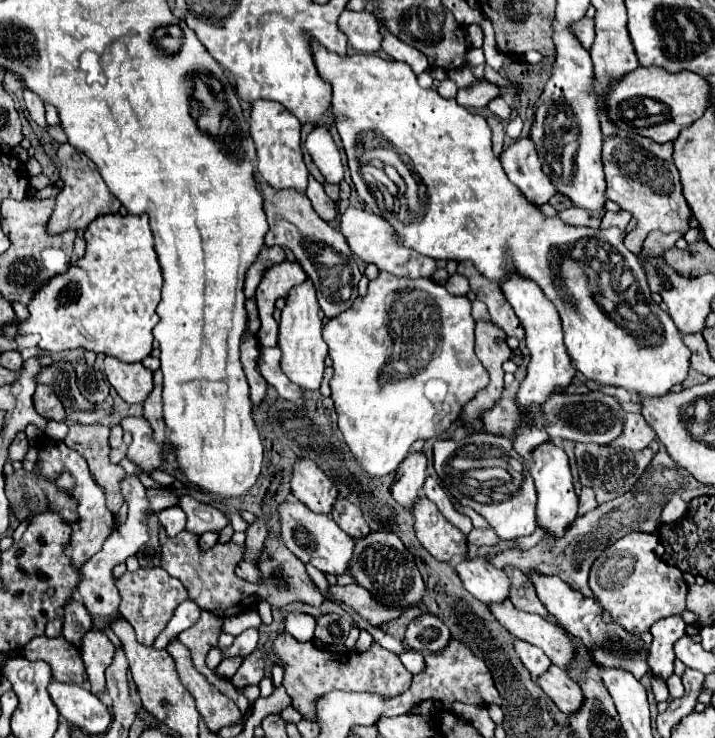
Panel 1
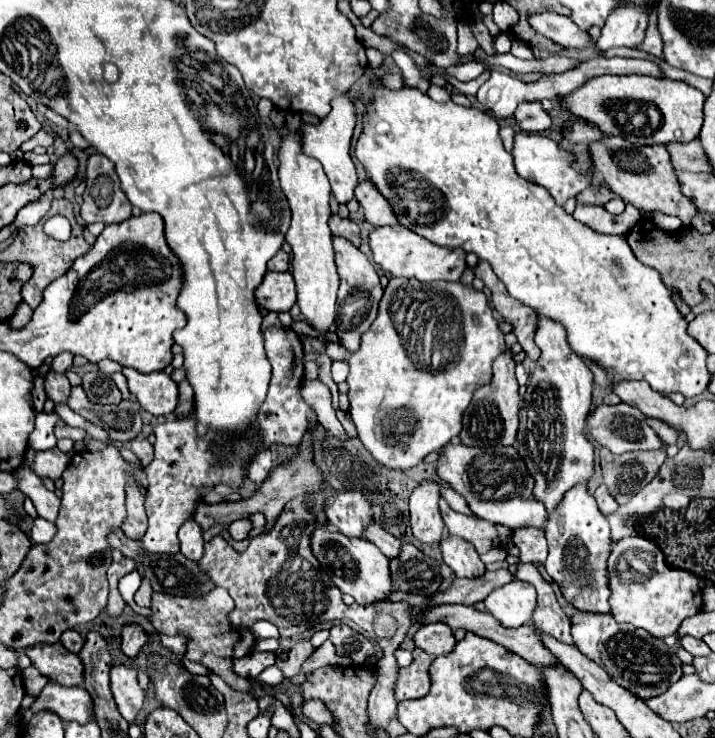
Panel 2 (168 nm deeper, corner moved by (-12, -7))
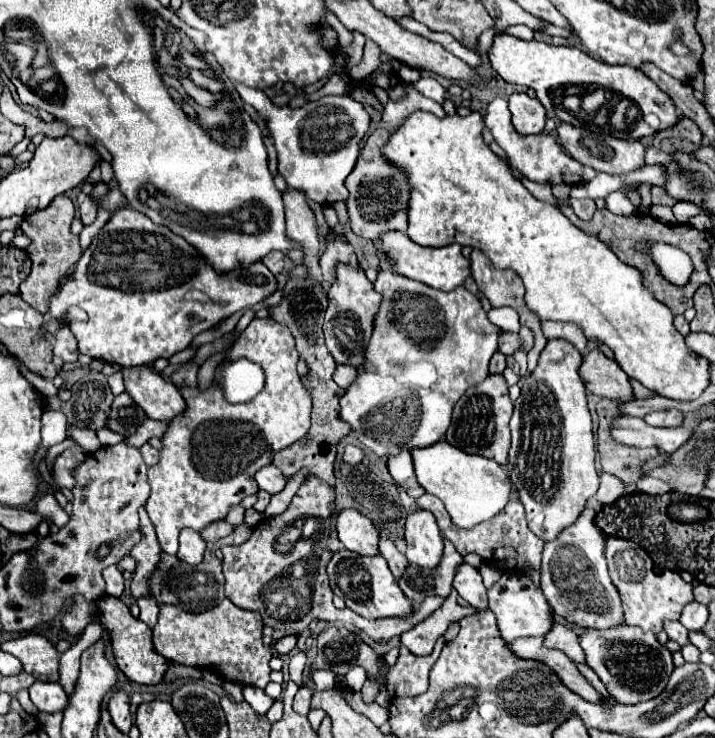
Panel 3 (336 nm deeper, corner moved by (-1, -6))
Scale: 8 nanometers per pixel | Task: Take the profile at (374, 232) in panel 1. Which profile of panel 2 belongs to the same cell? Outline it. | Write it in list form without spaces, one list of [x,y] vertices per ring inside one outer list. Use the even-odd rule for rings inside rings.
[[[402,224],[394,226],[382,226],[374,228],[370,232],[370,248],[374,252],[376,264],[382,266],[384,272],[390,272],[392,276],[406,276],[416,278],[420,282],[434,282],[434,280],[448,280],[458,282],[462,272],[466,270],[466,254],[452,248],[440,248],[426,238],[418,236],[416,232],[408,230]]]

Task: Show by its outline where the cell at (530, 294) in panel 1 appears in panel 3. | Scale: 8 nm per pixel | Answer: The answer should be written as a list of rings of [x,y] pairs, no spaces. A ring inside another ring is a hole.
[[[549,339],[541,351],[535,371],[521,383],[521,395],[515,401],[511,417],[511,449],[509,465],[505,467],[525,507],[529,529],[543,541],[555,539],[565,527],[569,527],[577,515],[585,509],[587,499],[595,495],[599,477],[595,471],[595,441],[591,431],[591,415],[587,409],[585,387],[579,377],[583,357],[565,339]]]

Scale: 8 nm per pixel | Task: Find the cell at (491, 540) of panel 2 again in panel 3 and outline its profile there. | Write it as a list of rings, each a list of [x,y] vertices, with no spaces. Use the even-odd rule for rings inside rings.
[[[423,495],[417,499],[417,505],[421,509],[427,509],[435,515],[437,519],[437,525],[439,525],[439,531],[443,533],[445,539],[449,539],[455,549],[461,553],[461,555],[467,555],[467,553],[477,553],[481,555],[485,561],[499,561],[503,559],[507,563],[507,571],[515,571],[519,573],[523,563],[531,563],[535,569],[539,569],[539,563],[541,563],[541,551],[543,551],[543,541],[537,539],[537,535],[533,535],[533,531],[529,531],[527,527],[527,521],[525,521],[525,509],[521,507],[521,501],[517,499],[511,499],[505,507],[505,511],[501,511],[499,515],[495,515],[493,519],[485,521],[485,523],[479,523],[471,529],[461,529],[457,527],[451,519],[449,519],[449,513],[445,511],[445,505],[441,503],[441,499],[437,499],[435,495]]]

